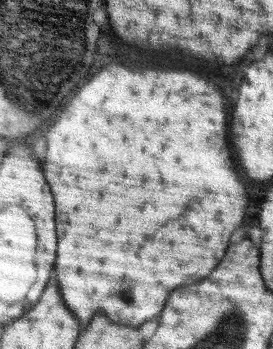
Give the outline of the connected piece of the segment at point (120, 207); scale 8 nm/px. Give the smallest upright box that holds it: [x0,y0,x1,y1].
[43,65,251,327]

